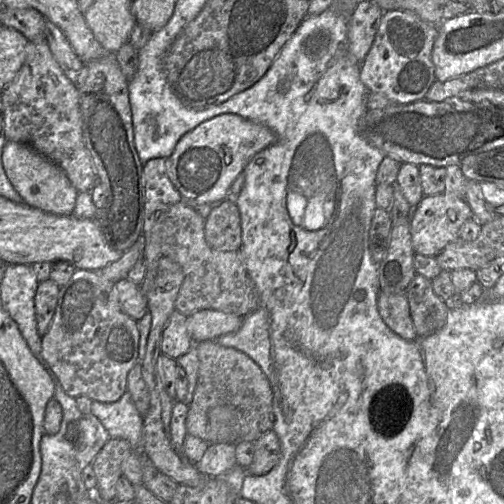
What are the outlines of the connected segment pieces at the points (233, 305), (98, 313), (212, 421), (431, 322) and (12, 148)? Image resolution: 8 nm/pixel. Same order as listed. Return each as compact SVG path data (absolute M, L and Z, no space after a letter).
M186 201L173 205L166 214L162 224L161 250L163 256L178 263L184 279L175 301L175 310L186 316L205 309L220 310L240 317L256 311L260 305L257 288L248 274L240 251L219 251L209 246L205 238L205 218Z
M77 269L71 279L60 287L54 317L42 337L42 355L68 395L112 403L127 391L128 373L138 362L139 340L138 321L121 309L115 283L102 279L95 271Z
M217 340L195 342L199 358L198 379L186 418L187 434L208 444L255 442L274 424L273 391L260 367L245 353L224 347Z
M416 273L406 295L417 337L432 335L446 324L450 309L435 294L430 279Z
M9 140L3 148L2 163L9 181L25 204L55 215L73 214L78 191L57 164L29 145Z

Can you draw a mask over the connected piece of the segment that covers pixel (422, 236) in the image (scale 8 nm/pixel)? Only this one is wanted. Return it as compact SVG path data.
M445 192L423 196L419 204L412 209L410 235L413 249L425 256L438 255L448 244L459 238L459 230L473 217L472 210L463 198L451 196Z

